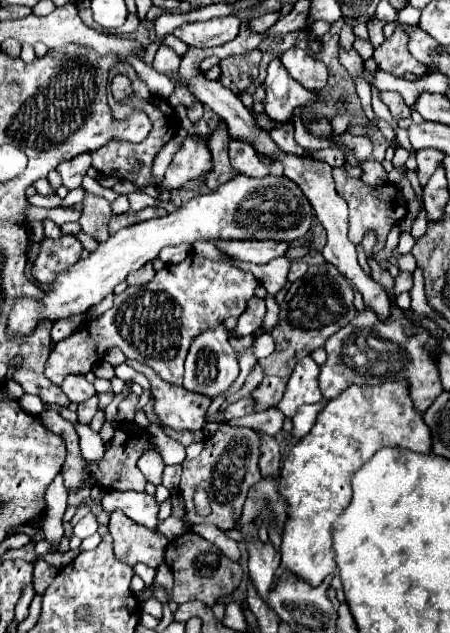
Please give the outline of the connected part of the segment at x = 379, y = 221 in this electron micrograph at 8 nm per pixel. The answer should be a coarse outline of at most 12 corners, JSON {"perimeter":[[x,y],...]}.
{"perimeter":[[333,169],[337,193],[349,205],[349,239],[367,233],[383,249],[391,227],[407,215],[393,183],[371,187]]}

